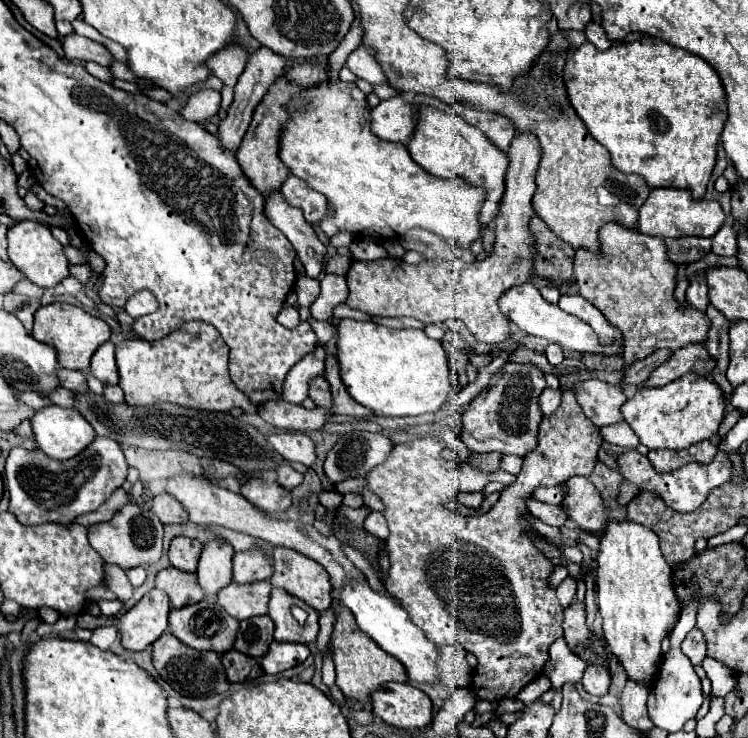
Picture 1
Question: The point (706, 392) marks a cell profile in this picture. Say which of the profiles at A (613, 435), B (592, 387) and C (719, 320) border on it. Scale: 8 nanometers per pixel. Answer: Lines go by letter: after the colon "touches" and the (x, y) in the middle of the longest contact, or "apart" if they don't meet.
A: touches (632, 430)
B: touches (620, 410)
C: touches (720, 389)

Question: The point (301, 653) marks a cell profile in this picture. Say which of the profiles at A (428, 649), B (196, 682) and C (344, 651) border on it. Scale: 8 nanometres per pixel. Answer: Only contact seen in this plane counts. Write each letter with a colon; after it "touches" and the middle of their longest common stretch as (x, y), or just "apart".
A: apart
B: apart
C: apart

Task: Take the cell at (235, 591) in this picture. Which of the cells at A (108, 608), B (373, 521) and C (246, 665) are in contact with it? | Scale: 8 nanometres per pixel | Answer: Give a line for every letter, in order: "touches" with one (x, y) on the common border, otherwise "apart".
A: apart
B: apart
C: apart

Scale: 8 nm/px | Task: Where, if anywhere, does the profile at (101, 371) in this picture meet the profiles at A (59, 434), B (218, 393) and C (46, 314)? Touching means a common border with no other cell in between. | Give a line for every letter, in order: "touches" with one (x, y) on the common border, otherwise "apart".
A: apart
B: touches (116, 364)
C: touches (94, 353)

